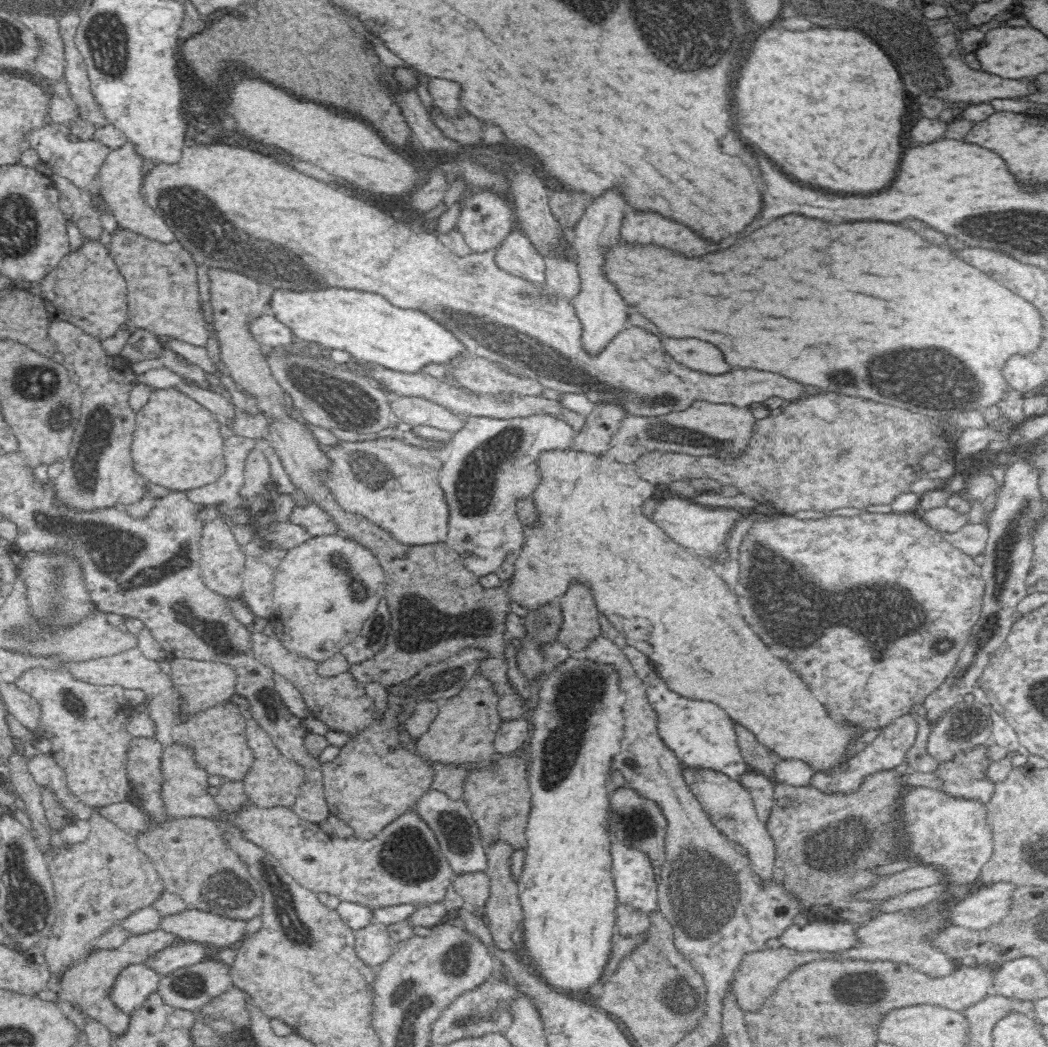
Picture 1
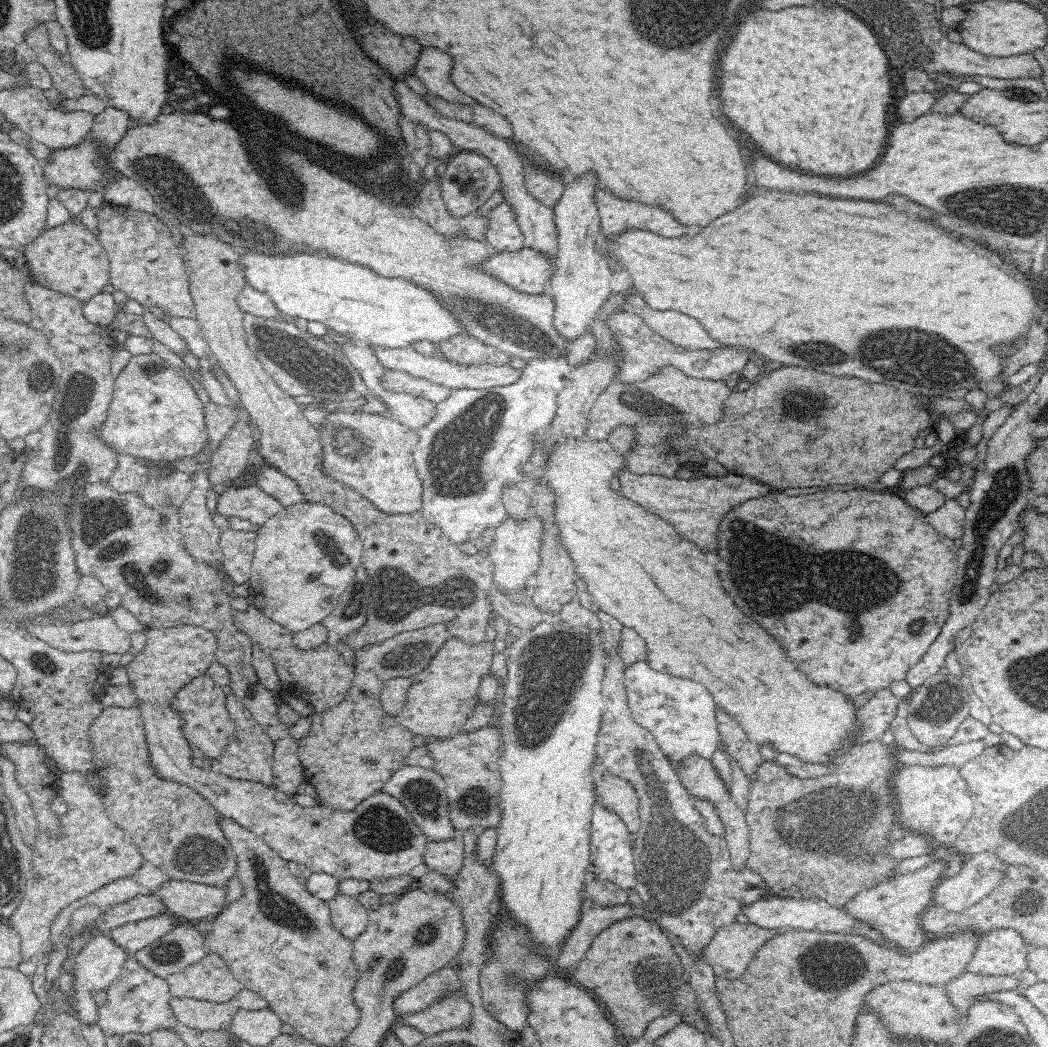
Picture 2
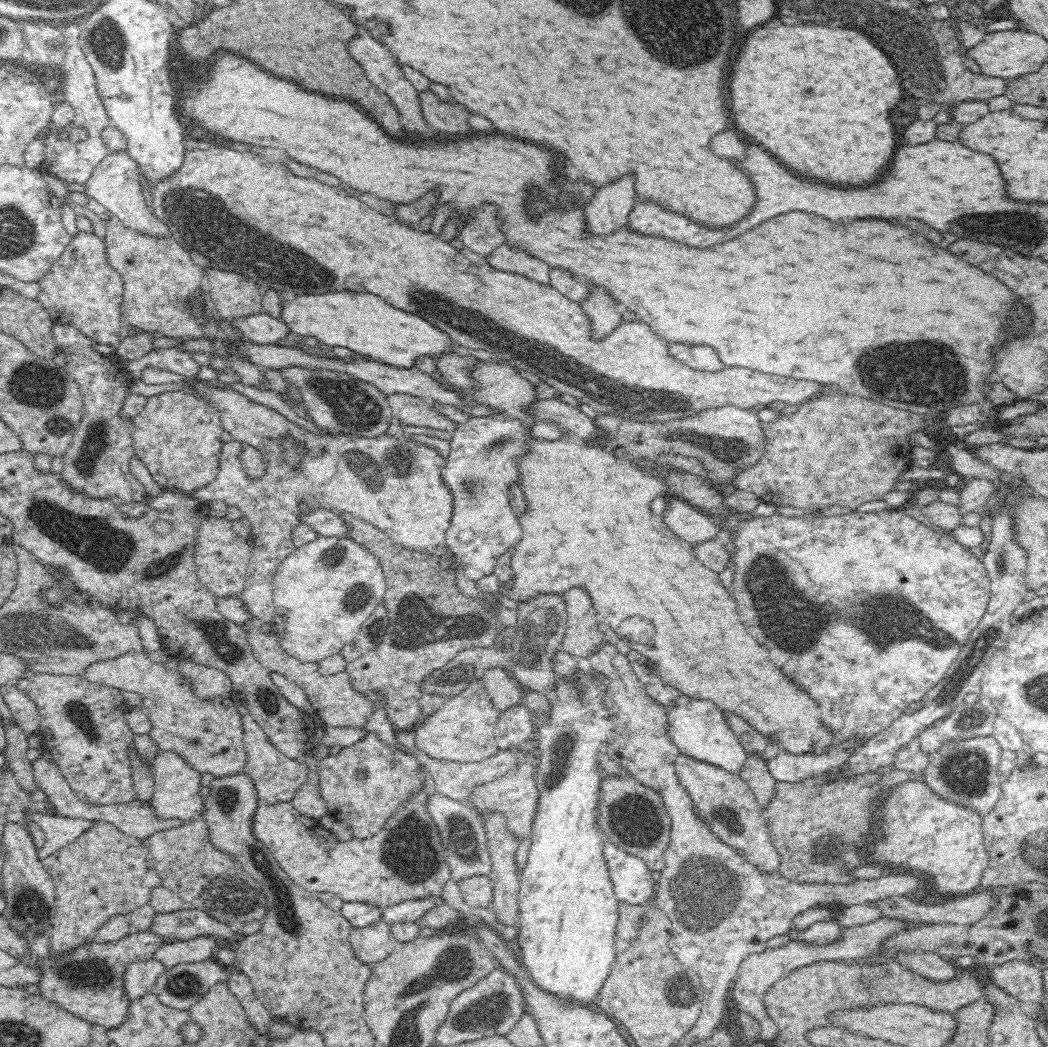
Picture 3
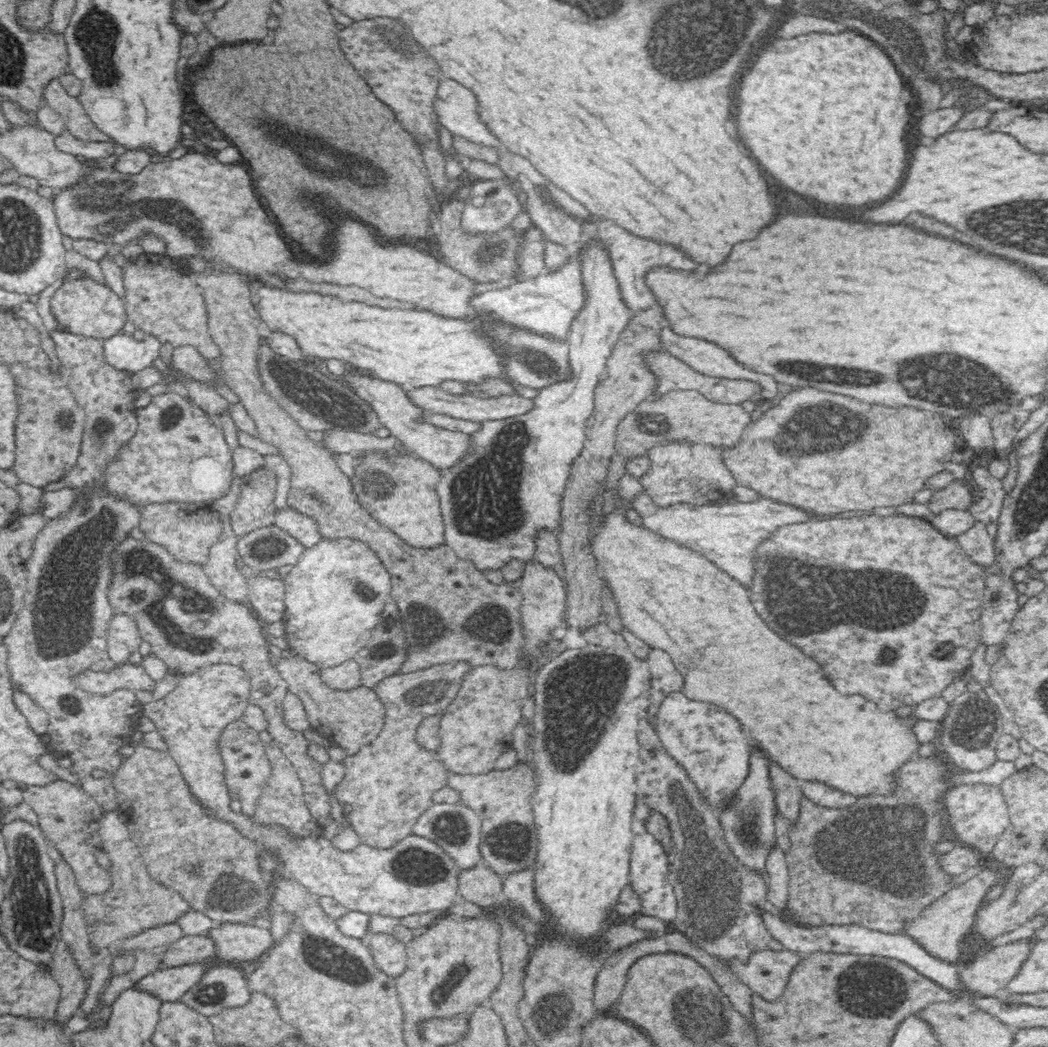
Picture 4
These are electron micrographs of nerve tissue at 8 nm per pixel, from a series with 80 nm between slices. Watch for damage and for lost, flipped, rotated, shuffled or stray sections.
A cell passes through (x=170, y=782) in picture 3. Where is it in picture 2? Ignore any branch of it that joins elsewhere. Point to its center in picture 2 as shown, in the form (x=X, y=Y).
(x=379, y=840)

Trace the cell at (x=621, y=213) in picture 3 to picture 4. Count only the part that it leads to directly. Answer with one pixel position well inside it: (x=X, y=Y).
(x=493, y=501)

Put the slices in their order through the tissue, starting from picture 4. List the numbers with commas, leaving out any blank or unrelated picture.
4, 2, 1, 3

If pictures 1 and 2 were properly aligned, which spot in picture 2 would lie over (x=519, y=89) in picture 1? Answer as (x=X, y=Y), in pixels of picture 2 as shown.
(x=500, y=61)

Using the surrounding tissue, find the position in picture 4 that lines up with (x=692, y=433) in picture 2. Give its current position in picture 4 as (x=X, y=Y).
(x=717, y=459)

